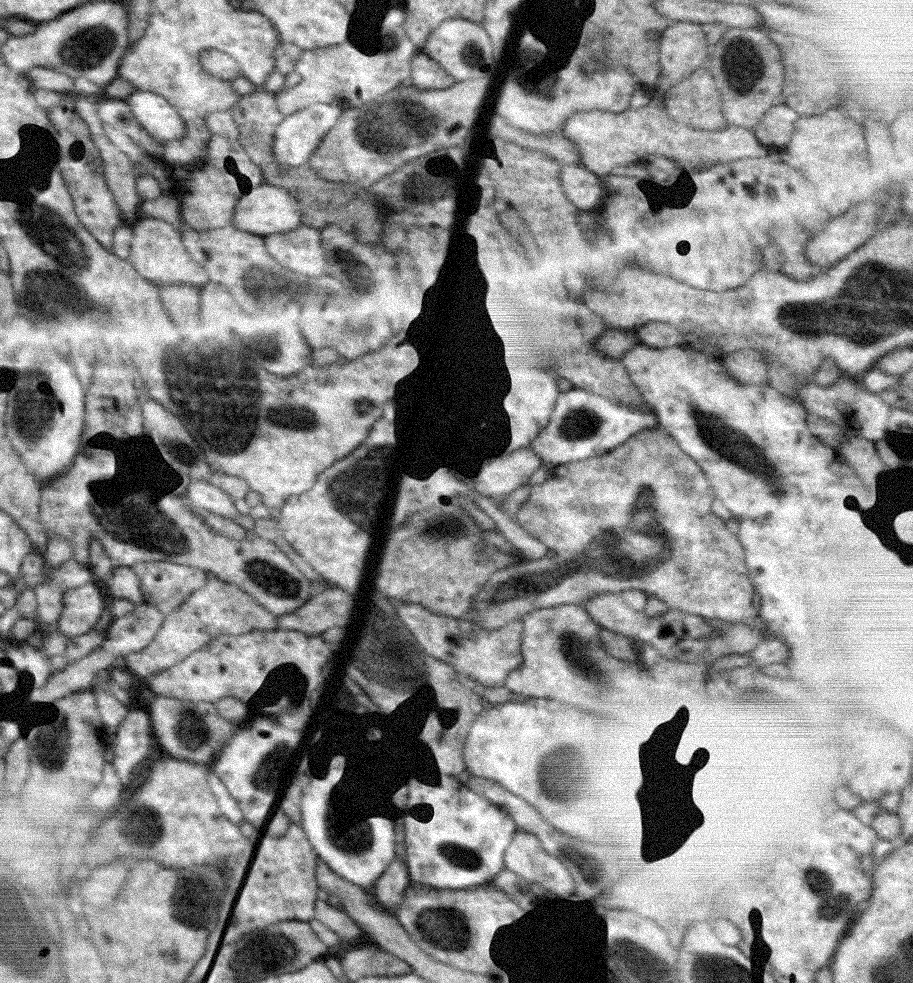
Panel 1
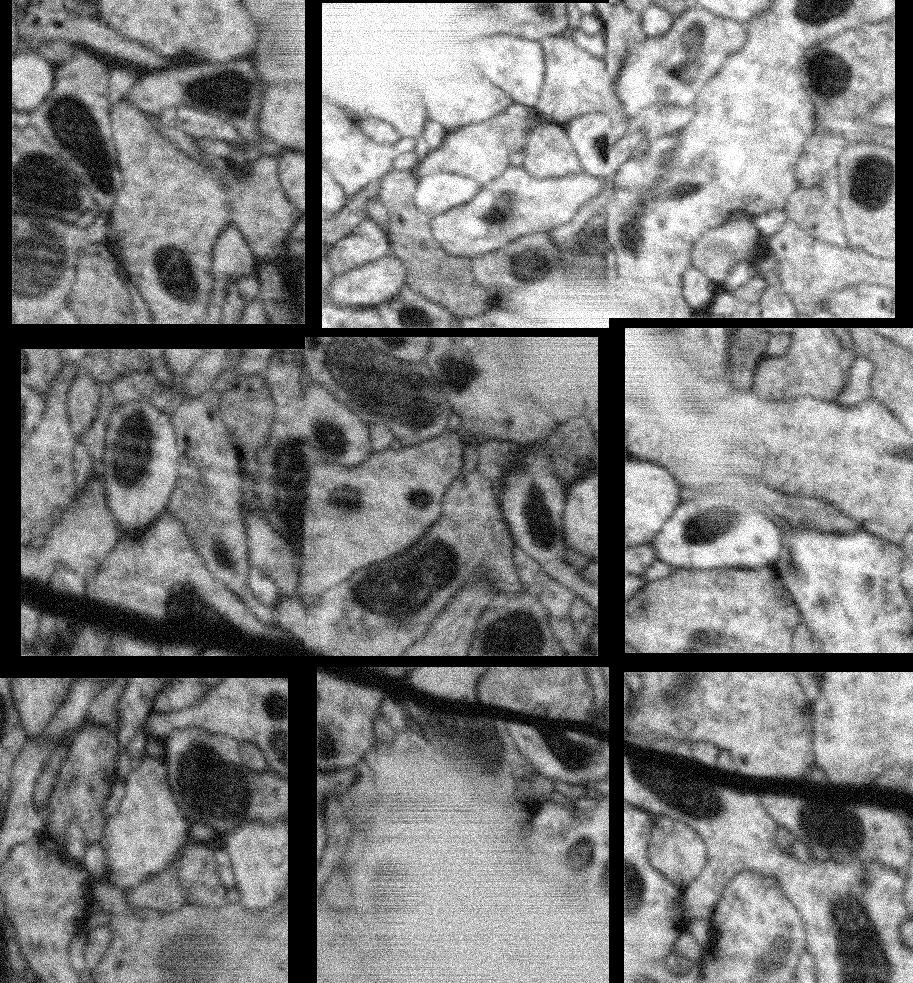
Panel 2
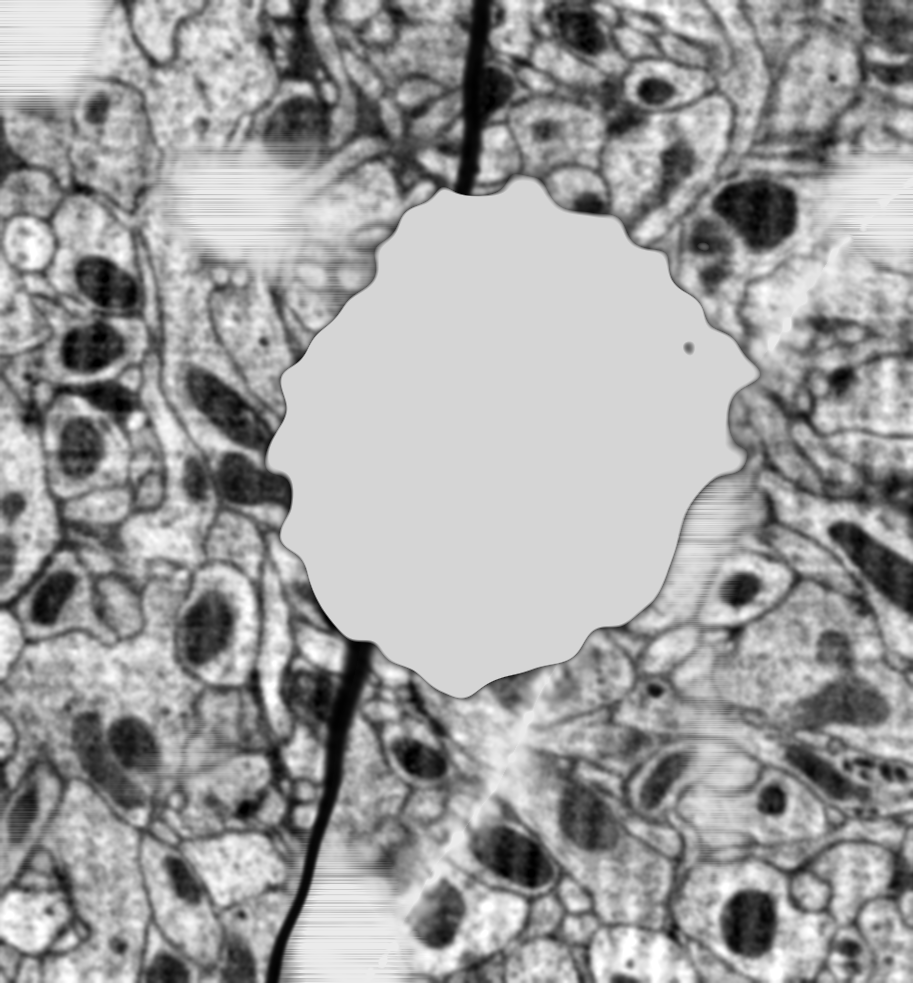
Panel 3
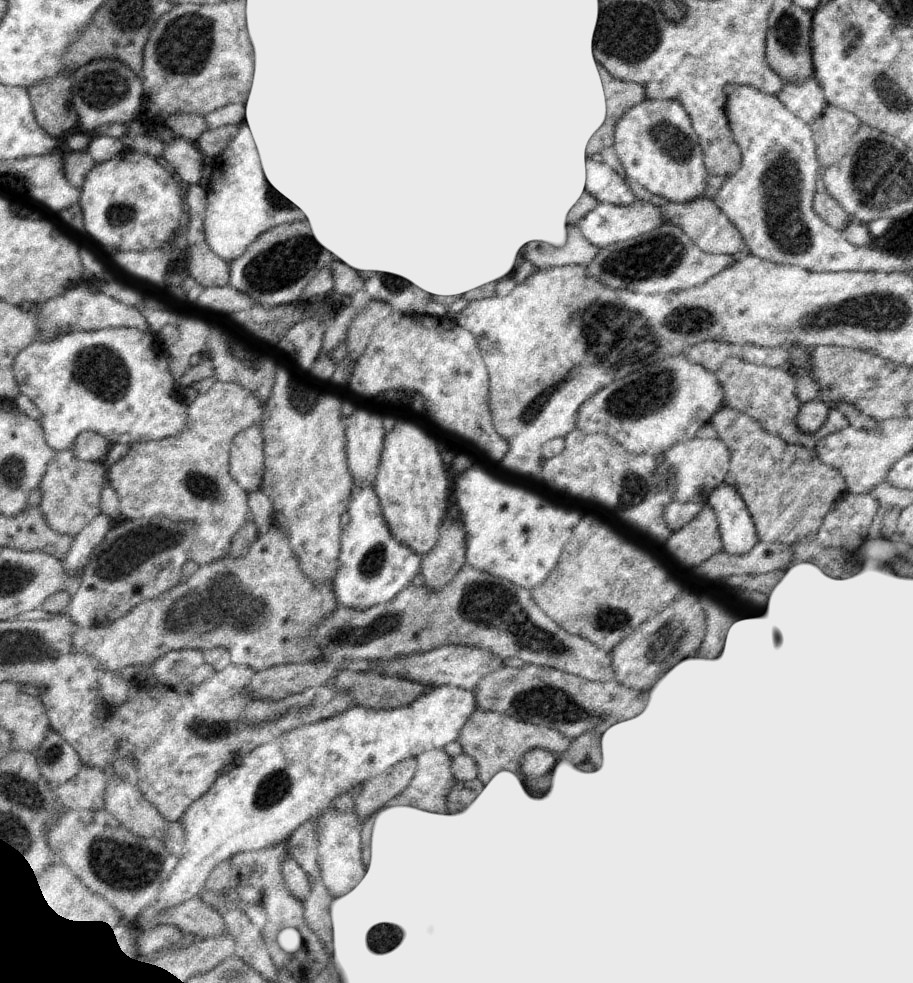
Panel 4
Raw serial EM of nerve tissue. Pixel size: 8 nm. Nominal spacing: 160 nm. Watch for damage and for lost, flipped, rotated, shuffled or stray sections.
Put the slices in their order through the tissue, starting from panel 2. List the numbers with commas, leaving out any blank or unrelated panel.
2, 1, 3, 4

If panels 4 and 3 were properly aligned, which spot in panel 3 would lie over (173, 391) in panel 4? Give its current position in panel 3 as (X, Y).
(723, 858)

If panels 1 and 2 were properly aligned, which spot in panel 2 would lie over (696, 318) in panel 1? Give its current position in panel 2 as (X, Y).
(808, 448)

